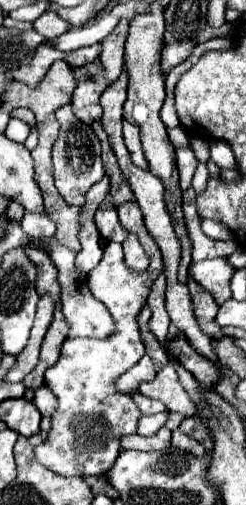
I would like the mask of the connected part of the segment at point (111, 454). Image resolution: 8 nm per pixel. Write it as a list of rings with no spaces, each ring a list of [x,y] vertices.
[[[108,243],[102,261],[88,273],[88,287],[98,301],[108,305],[116,321],[116,335],[110,339],[66,339],[56,367],[44,373],[44,383],[56,393],[60,405],[52,417],[46,441],[34,447],[34,455],[46,469],[62,477],[104,475],[120,453],[120,437],[136,433],[140,419],[132,397],[116,389],[116,379],[144,355],[136,317],[150,291],[148,273],[130,273],[122,259],[122,247]]]

